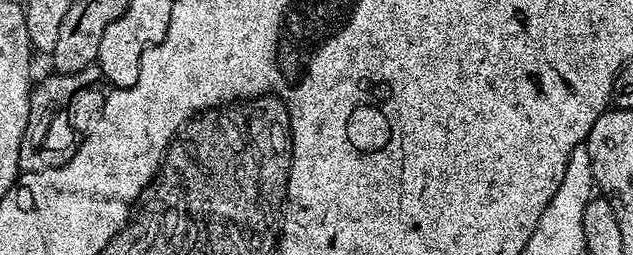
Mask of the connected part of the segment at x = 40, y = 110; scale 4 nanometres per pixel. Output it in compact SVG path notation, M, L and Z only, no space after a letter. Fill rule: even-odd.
M97 65L85 67L71 75L58 75L49 83L42 79L33 84L30 93L30 112L24 137L20 141L19 172L47 171L62 167L78 152L79 136L74 136L74 123L70 120L70 102L77 91L86 91L103 82L102 71Z

